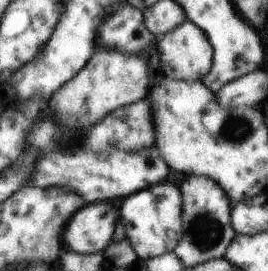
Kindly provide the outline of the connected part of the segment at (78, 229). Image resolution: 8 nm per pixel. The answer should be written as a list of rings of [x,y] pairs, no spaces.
[[[118,201],[90,203],[78,209],[62,233],[65,247],[76,254],[103,253],[112,243],[119,213]]]

